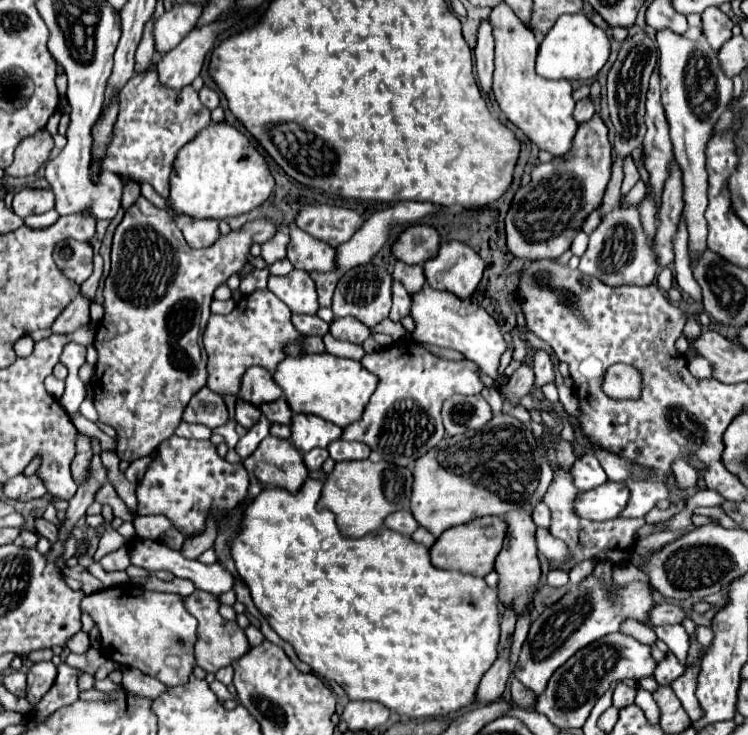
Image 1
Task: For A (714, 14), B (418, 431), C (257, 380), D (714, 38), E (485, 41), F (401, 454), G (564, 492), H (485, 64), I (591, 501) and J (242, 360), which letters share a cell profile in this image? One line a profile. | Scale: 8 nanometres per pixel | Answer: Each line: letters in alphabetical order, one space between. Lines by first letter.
A D
B F
C
E H
G
I
J

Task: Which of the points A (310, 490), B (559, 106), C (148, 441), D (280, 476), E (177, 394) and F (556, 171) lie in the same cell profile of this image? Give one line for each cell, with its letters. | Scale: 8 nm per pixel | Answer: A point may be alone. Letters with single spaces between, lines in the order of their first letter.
A
B
C E
D
F

